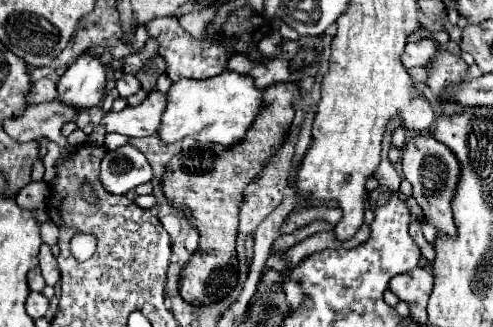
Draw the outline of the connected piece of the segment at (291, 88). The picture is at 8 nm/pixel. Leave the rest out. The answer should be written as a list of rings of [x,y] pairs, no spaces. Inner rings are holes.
[[[295,82],[273,84],[263,92],[265,106],[249,134],[243,142],[237,142],[231,148],[223,148],[217,144],[203,144],[189,152],[181,152],[171,158],[167,164],[167,172],[163,176],[163,192],[175,208],[191,210],[191,224],[201,232],[199,252],[187,262],[181,272],[181,296],[189,304],[215,304],[227,298],[227,294],[239,282],[239,268],[225,268],[235,258],[235,242],[237,242],[237,218],[241,210],[243,190],[261,170],[267,160],[283,146],[287,140],[295,106],[293,102],[301,96],[301,88]]]

